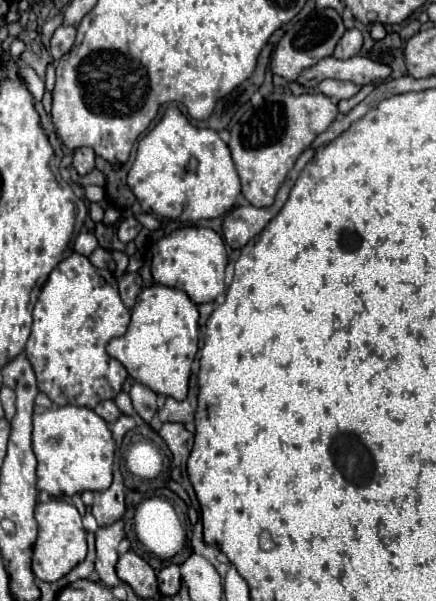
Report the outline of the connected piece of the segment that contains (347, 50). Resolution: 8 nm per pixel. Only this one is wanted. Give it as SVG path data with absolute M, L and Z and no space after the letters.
M350 29L338 41L338 45L334 49L334 57L336 59L348 59L348 57L358 55L360 49L362 49L362 33L358 29Z

